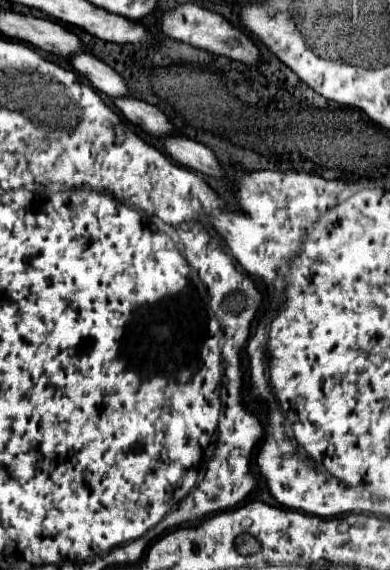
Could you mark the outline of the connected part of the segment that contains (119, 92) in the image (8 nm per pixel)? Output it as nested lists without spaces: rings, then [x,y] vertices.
[[[79,53],[69,63],[77,73],[85,75],[95,89],[107,93],[109,97],[113,99],[129,97],[129,87],[123,81],[123,77],[115,69],[111,69],[107,63],[103,63],[99,57],[89,53]]]

